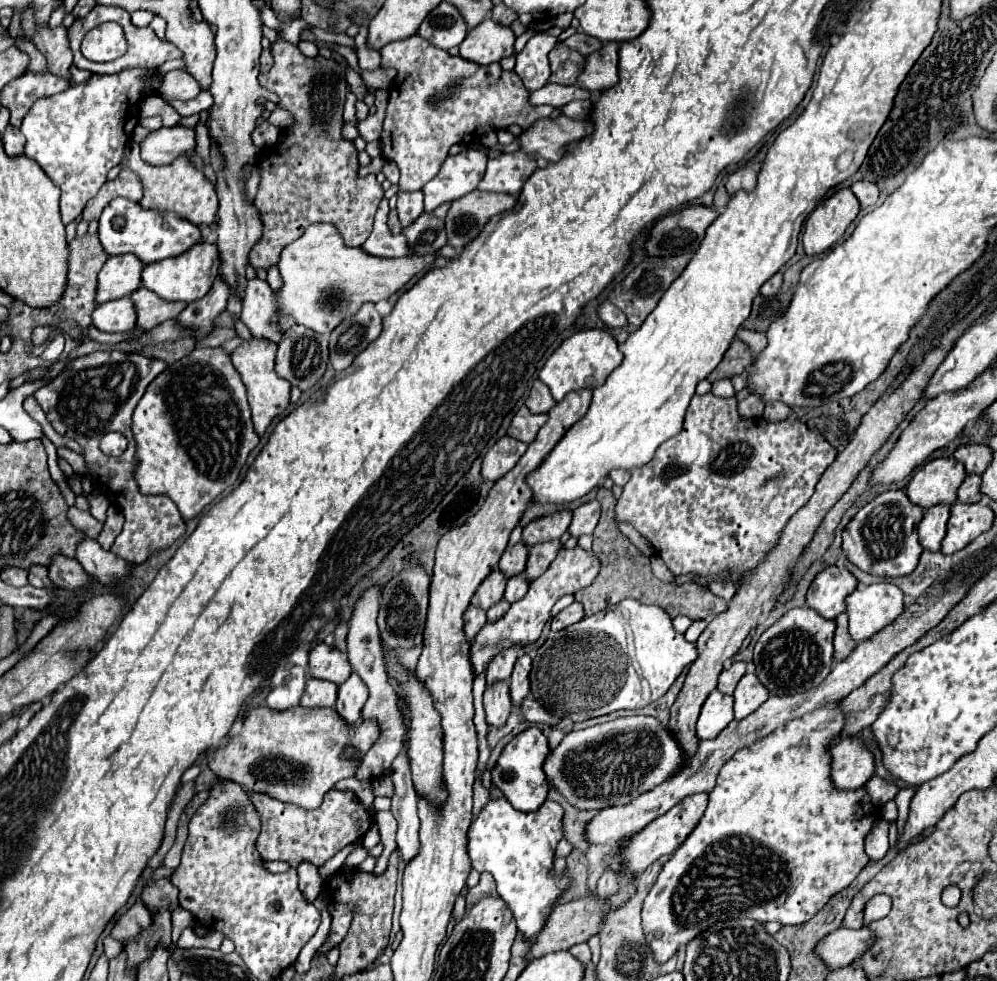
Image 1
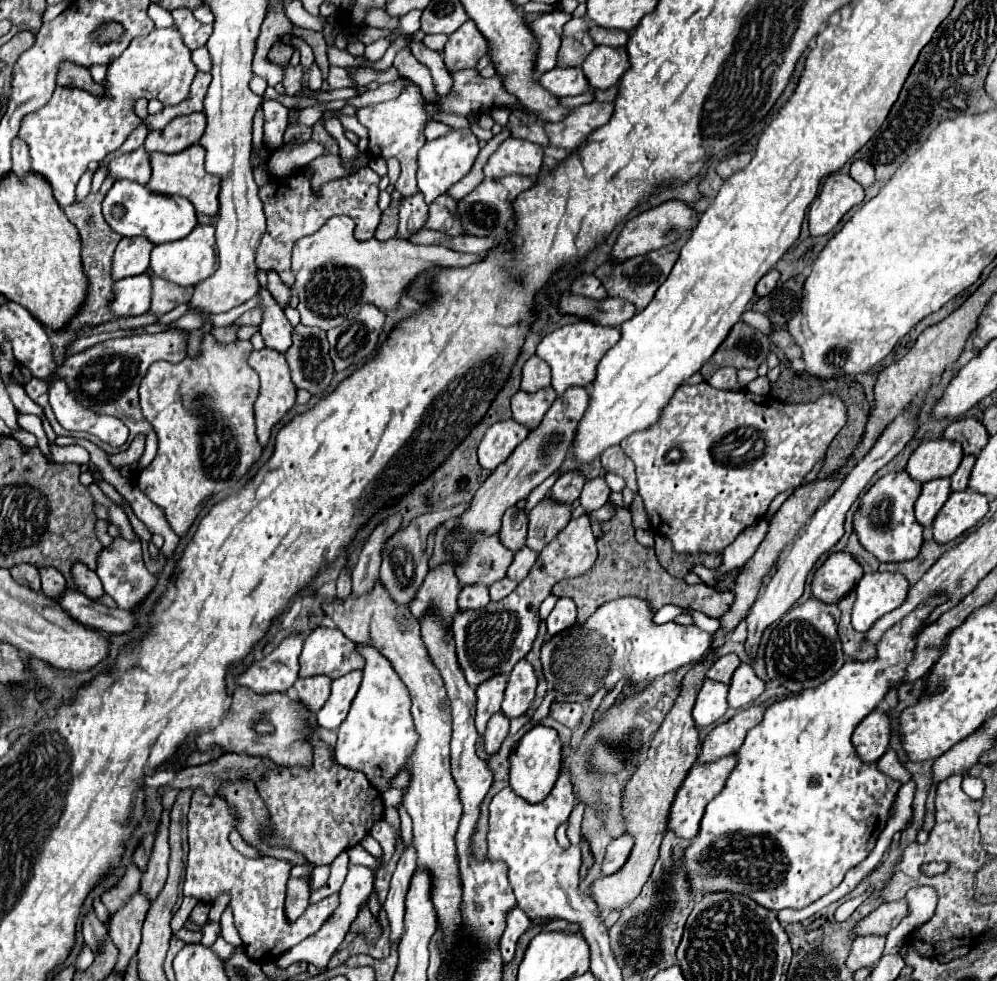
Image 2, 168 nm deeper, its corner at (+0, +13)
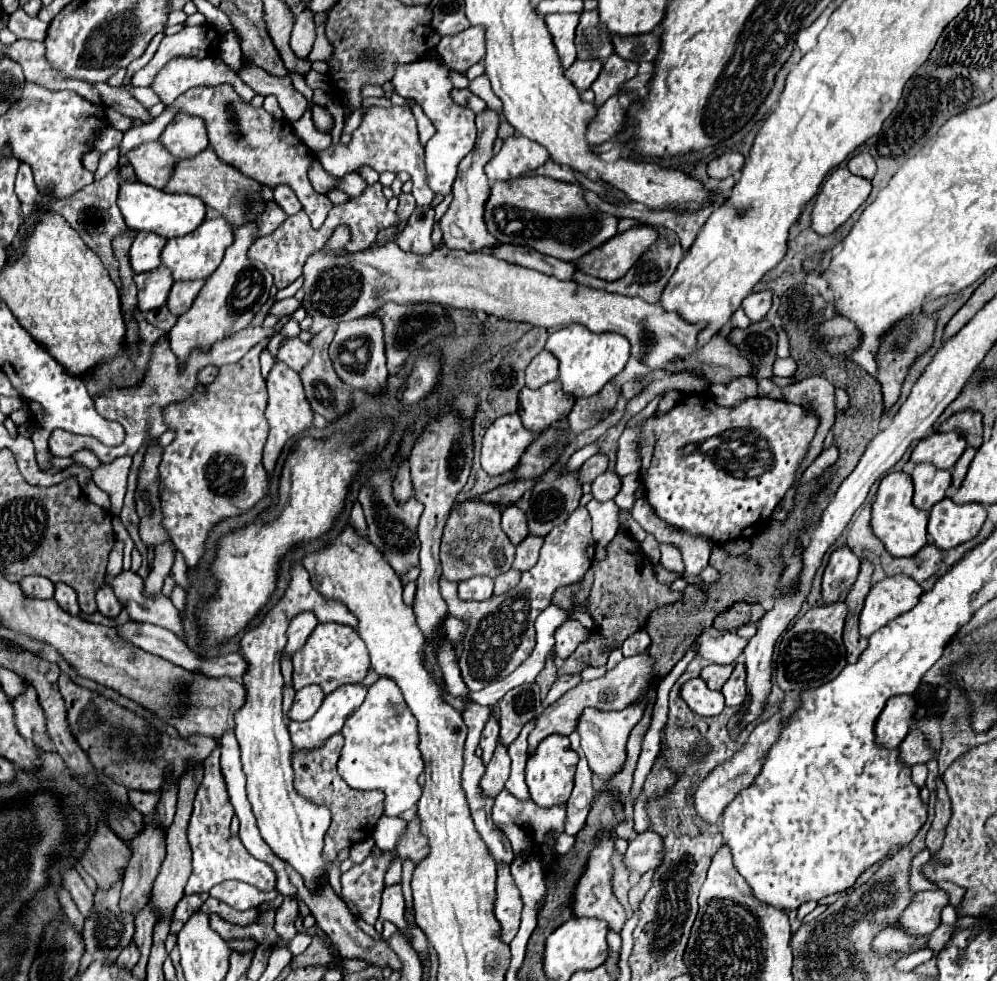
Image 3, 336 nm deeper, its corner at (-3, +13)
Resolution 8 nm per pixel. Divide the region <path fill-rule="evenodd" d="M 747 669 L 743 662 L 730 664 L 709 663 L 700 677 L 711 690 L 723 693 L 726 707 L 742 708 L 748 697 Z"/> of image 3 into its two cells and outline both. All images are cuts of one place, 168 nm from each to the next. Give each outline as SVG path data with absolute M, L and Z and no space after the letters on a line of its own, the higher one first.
M730 662L730 664L715 664L709 663L703 671L700 672L700 677L704 680L704 684L711 690L720 691L735 669L736 662Z
M743 662L736 663L729 681L720 690L723 693L726 707L743 707L746 697L748 697L746 676L745 664Z

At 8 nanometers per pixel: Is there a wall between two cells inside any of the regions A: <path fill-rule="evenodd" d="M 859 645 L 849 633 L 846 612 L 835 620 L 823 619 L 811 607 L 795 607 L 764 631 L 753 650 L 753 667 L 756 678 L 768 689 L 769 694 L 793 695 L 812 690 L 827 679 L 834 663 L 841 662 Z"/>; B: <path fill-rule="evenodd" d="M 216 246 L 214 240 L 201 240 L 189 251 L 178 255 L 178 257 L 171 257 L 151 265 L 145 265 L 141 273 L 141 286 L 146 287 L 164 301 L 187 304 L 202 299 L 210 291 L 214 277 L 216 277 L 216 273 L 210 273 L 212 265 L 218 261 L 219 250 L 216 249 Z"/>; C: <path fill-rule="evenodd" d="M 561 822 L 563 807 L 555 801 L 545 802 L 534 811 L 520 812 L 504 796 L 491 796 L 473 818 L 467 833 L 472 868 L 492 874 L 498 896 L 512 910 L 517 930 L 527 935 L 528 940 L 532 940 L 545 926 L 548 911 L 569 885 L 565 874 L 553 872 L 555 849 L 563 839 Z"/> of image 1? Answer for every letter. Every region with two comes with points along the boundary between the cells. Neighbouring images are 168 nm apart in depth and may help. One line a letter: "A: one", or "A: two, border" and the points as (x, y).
A: two, border (835, 620), (832, 637), (832, 659), (834, 662)
B: one
C: one

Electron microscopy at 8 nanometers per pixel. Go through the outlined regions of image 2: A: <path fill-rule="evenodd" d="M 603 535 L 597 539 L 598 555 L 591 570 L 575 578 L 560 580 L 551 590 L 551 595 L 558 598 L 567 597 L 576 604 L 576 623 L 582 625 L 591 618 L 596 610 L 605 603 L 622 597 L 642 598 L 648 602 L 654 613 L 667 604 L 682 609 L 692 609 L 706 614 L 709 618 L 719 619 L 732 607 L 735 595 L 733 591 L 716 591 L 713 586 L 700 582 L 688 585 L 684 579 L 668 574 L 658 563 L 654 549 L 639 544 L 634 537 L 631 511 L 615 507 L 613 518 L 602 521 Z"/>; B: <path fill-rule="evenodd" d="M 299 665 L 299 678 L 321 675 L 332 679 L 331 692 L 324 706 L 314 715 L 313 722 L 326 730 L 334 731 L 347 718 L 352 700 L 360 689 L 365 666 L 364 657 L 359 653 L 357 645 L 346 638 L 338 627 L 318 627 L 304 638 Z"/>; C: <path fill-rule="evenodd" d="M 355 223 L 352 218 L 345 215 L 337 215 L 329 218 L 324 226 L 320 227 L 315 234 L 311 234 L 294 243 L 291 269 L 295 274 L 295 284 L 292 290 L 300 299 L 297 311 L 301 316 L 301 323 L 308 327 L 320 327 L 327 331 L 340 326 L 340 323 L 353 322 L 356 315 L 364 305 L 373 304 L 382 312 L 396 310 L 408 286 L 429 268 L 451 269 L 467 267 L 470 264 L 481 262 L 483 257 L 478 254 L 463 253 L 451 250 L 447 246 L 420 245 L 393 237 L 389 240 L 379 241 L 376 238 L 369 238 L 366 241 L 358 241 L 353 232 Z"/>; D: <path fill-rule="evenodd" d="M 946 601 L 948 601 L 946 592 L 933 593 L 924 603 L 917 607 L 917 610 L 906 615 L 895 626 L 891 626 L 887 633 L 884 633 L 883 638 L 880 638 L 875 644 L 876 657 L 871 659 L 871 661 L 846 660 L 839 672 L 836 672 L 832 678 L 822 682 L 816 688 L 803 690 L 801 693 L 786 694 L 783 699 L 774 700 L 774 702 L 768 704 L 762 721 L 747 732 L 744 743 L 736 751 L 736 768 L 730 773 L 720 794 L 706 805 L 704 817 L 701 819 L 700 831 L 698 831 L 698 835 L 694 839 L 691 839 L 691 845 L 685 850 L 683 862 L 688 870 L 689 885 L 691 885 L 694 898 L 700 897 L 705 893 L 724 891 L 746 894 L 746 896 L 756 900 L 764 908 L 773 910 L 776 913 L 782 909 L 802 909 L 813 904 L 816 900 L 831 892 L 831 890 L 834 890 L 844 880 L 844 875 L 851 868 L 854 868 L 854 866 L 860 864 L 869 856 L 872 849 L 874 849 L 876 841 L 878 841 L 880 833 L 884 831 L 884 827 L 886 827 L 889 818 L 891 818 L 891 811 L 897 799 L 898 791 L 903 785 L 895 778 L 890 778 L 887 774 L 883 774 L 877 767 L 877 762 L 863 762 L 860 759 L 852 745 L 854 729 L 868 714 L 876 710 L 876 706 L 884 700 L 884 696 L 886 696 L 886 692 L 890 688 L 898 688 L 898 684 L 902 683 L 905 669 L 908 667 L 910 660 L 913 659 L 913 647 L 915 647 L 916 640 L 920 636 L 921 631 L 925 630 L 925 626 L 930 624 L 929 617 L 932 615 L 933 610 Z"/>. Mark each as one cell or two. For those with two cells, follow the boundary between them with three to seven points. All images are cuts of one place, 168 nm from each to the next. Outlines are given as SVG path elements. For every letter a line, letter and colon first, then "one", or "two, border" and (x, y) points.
A: one
B: two, border (362, 671), (357, 669), (348, 671), (332, 680)
C: one
D: one

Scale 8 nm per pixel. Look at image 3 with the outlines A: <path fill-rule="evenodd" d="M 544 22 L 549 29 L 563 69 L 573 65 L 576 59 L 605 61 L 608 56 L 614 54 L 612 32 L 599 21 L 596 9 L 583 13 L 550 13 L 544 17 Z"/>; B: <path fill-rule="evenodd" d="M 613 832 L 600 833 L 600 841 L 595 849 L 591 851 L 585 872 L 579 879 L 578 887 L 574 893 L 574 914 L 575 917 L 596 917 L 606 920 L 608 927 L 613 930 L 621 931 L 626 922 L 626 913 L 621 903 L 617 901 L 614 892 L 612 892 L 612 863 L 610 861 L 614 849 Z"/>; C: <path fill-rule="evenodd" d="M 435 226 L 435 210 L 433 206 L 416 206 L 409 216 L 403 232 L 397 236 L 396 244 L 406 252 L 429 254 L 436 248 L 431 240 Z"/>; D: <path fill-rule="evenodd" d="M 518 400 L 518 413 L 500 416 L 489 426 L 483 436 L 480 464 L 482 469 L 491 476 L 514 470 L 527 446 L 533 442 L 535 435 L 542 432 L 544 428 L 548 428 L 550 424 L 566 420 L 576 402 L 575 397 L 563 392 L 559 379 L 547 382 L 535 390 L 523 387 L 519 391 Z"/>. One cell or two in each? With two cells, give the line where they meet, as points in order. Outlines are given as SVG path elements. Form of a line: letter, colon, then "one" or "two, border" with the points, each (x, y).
A: two, border (580, 13), (573, 38), (576, 58)
B: one
C: one
D: two, border (518, 413), (521, 422), (536, 434)

